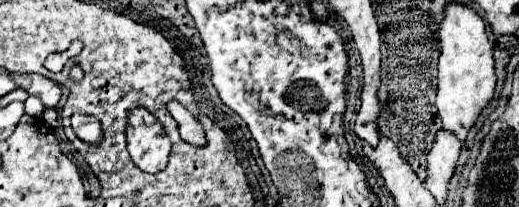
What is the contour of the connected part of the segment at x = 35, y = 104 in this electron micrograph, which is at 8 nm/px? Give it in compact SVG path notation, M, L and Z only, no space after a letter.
M30 96L26 102L24 102L24 107L25 113L35 118L41 118L45 108L41 100L34 96Z

